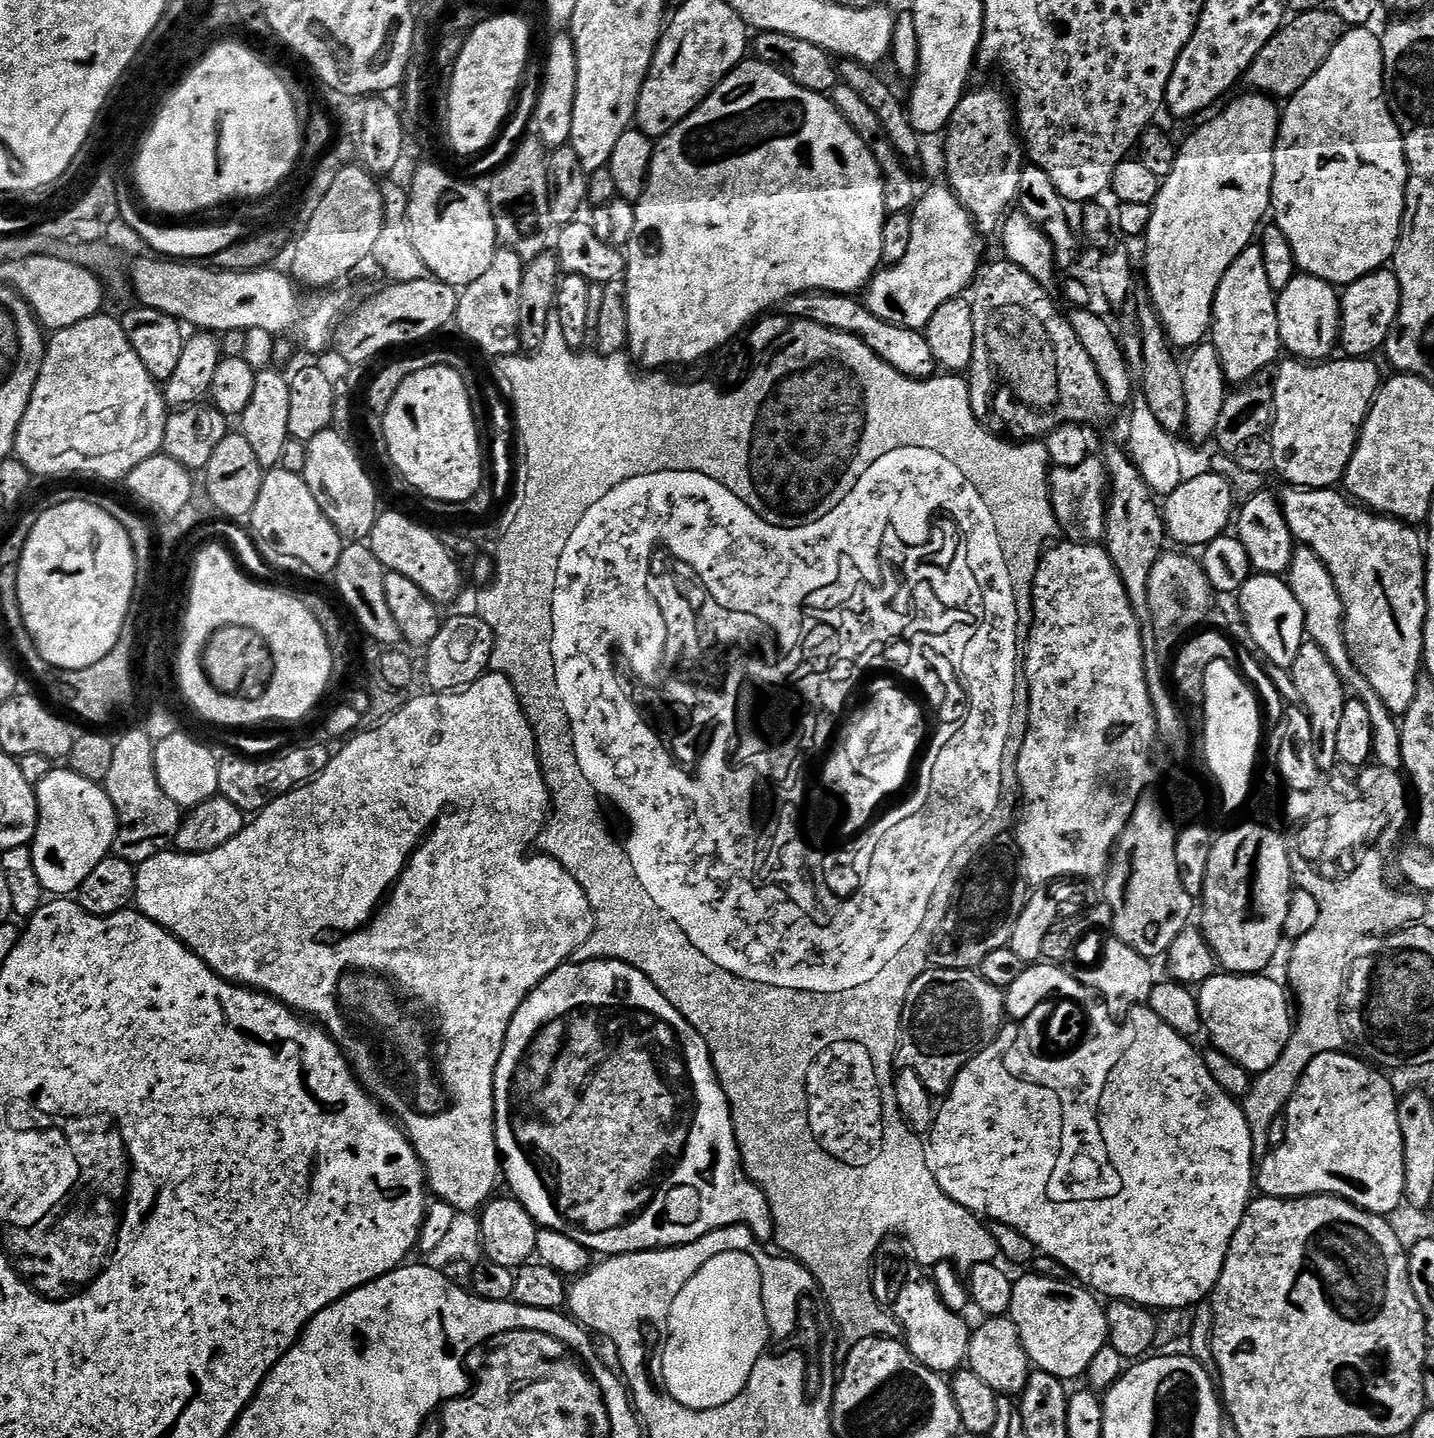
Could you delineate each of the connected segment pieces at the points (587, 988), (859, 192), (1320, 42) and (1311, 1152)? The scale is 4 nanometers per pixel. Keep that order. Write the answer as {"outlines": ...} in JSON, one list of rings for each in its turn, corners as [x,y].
{"outlines":[[[[587,960],[584,964],[573,964],[571,962],[563,964],[558,970],[550,973],[527,996],[522,1002],[522,1006],[518,1006],[518,1010],[510,1022],[510,1030],[506,1034],[504,1049],[496,1067],[494,1090],[496,1091],[496,1151],[500,1153],[503,1179],[508,1179],[508,1184],[512,1187],[511,1195],[519,1200],[541,1229],[566,1234],[566,1238],[574,1238],[574,1242],[586,1246],[589,1252],[593,1254],[601,1252],[599,1255],[604,1258],[621,1256],[631,1252],[649,1252],[655,1248],[677,1248],[683,1244],[694,1242],[719,1228],[734,1228],[737,1226],[751,1228],[752,1233],[761,1242],[771,1241],[775,1237],[776,1227],[770,1210],[770,1202],[764,1191],[745,1174],[744,1163],[740,1161],[740,1147],[736,1144],[736,1135],[732,1125],[732,1107],[728,1105],[728,1099],[722,1090],[722,1086],[716,1081],[716,1072],[712,1068],[712,1059],[708,1053],[706,1042],[702,1038],[702,1034],[698,1034],[698,1030],[694,1030],[694,1026],[690,1026],[690,1022],[686,1022],[686,1018],[682,1018],[682,1014],[678,1014],[678,1010],[674,1010],[674,1006],[670,1006],[670,1002],[666,1002],[666,998],[660,993],[658,986],[654,986],[654,982],[650,982],[650,978],[646,978],[646,974],[642,974],[642,970],[638,970],[629,964],[623,964],[620,960]]],[[[748,58],[741,62],[681,124],[674,126],[674,130],[670,130],[665,136],[659,137],[658,143],[655,145],[652,153],[652,169],[648,172],[648,185],[642,194],[642,198],[635,201],[635,205],[634,234],[626,246],[628,303],[628,345],[626,348],[637,361],[640,359],[644,364],[696,364],[699,360],[706,359],[711,352],[718,351],[719,348],[725,347],[724,349],[727,349],[729,347],[727,344],[732,339],[735,341],[749,325],[760,320],[765,314],[771,313],[777,306],[783,305],[784,301],[790,299],[792,296],[802,295],[806,292],[863,293],[867,289],[868,283],[871,282],[872,277],[876,275],[878,269],[881,267],[884,259],[884,255],[882,254],[882,226],[886,226],[886,218],[889,213],[886,210],[884,176],[880,172],[880,167],[874,158],[874,154],[866,146],[866,142],[862,142],[862,138],[858,138],[858,134],[848,125],[846,118],[842,118],[842,114],[832,105],[831,99],[827,95],[819,92],[811,92],[802,86],[798,86],[793,80],[786,78],[786,74],[782,74],[777,68],[766,66],[762,61],[755,58]]],[[[1327,7],[1315,8],[1309,12],[1301,12],[1293,15],[1285,23],[1280,31],[1258,50],[1258,58],[1250,62],[1247,72],[1244,74],[1243,83],[1249,84],[1251,91],[1256,94],[1263,94],[1273,98],[1290,98],[1318,74],[1322,62],[1330,58],[1330,50],[1338,46],[1338,42],[1346,31],[1344,19],[1337,12]]],[[[1341,1050],[1318,1054],[1318,1058],[1306,1066],[1306,1074],[1302,1074],[1286,1109],[1286,1138],[1282,1146],[1272,1148],[1259,1161],[1254,1180],[1259,1191],[1266,1196],[1339,1196],[1341,1200],[1349,1200],[1362,1210],[1388,1218],[1406,1200],[1404,1147],[1396,1109],[1398,1092],[1392,1089],[1392,1084],[1383,1076],[1383,1071],[1363,1059],[1355,1060],[1346,1053]]]]}

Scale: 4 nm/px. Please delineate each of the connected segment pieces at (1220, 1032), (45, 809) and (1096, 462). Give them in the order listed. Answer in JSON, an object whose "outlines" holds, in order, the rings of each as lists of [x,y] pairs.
{"outlines":[[[[1217,974],[1210,977],[1204,984],[1199,985],[1198,988],[1202,1028],[1206,1036],[1208,1032],[1209,1038],[1212,1039],[1211,1047],[1222,1050],[1222,1054],[1234,1058],[1234,1062],[1238,1062],[1238,1066],[1242,1066],[1253,1074],[1270,1070],[1270,1066],[1274,1066],[1274,1062],[1278,1062],[1282,1050],[1286,1050],[1288,1040],[1292,1037],[1294,1016],[1293,1013],[1288,1013],[1290,996],[1285,985],[1281,984],[1276,980],[1271,980],[1268,974],[1255,976]]],[[[57,767],[42,782],[35,785],[36,805],[40,811],[40,820],[36,823],[36,839],[31,845],[34,854],[34,866],[38,870],[38,882],[42,882],[45,893],[56,898],[68,898],[76,893],[86,882],[90,870],[98,866],[113,851],[116,842],[116,811],[103,787],[67,767]]],[[[1089,454],[1073,468],[1053,467],[1048,474],[1048,489],[1054,506],[1060,532],[1072,542],[1100,542],[1104,539],[1104,527],[1108,517],[1108,493],[1110,481],[1108,467],[1099,455]]]]}

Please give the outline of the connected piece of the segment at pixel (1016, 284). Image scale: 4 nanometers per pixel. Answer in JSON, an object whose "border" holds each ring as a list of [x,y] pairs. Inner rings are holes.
{"border":[[[1000,258],[997,264],[992,264],[987,268],[988,265],[979,273],[974,284],[976,296],[971,297],[974,310],[974,358],[966,373],[970,402],[978,422],[996,435],[1011,438],[1016,442],[1043,441],[1054,429],[1061,428],[1064,424],[1093,426],[1092,424],[1102,423],[1111,412],[1114,412],[1113,405],[1108,400],[1106,386],[1102,384],[1102,378],[1098,378],[1098,370],[1094,370],[1094,362],[1090,362],[1090,354],[1086,354],[1086,350],[1082,350],[1082,342],[1078,342],[1078,334],[1074,334],[1071,319],[1067,315],[1063,316],[1056,309],[1055,302],[1048,297],[1049,289],[1045,285],[1039,284],[1034,278],[1030,278],[1030,274],[1026,274],[1026,270],[1022,270],[1022,266],[1010,263],[1007,258]]]}

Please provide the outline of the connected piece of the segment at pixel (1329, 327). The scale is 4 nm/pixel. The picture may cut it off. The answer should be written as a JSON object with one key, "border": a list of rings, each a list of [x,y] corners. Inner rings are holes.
{"border":[[[1298,274],[1278,293],[1278,330],[1280,343],[1293,357],[1309,362],[1323,362],[1337,351],[1340,342],[1340,296],[1333,285],[1316,276]]]}

